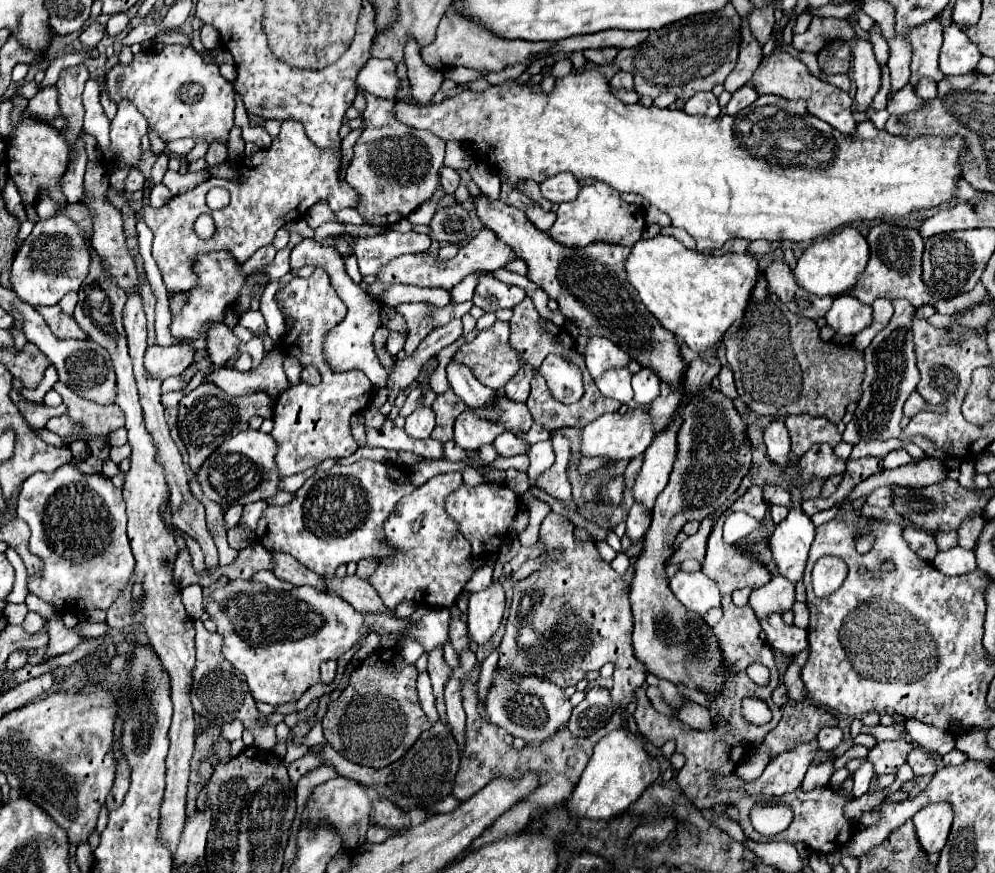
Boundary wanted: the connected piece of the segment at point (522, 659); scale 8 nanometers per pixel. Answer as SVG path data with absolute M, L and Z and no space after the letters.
M550 513L542 521L540 543L544 545L544 551L548 555L558 549L560 559L544 561L540 569L536 569L526 579L514 585L514 597L512 597L510 617L506 623L506 633L498 647L500 653L498 669L534 675L566 689L582 681L588 671L598 671L602 665L614 663L614 687L610 695L612 701L626 707L628 701L632 699L634 689L642 687L646 681L646 667L634 657L634 649L632 649L632 605L628 593L634 577L634 565L630 565L624 577L618 575L610 567L610 563L602 561L600 555L596 555L596 547L592 541L576 541L574 529L576 527L572 521L556 513Z

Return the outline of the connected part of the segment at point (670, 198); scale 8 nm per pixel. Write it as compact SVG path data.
M586 69L582 73L570 73L562 79L556 79L556 89L554 93L546 95L540 91L540 87L530 85L518 85L514 81L508 81L506 85L498 85L498 87L490 87L486 91L464 91L464 95L454 95L450 99L444 99L438 105L426 105L426 107L418 107L418 105L410 105L404 101L396 103L396 119L402 121L408 127L416 127L416 129L428 129L432 131L436 137L444 139L444 141L470 141L478 147L482 147L482 157L486 161L490 161L490 165L504 177L510 179L510 183L516 183L520 179L532 179L536 183L542 183L544 179L562 173L562 171L570 171L574 173L576 179L586 179L586 177L596 177L598 181L608 183L612 189L616 191L628 191L628 193L638 193L644 199L650 201L650 205L658 207L660 211L664 211L670 219L674 227L682 227L686 229L698 243L698 251L706 253L710 249L720 249L726 241L730 239L768 239L768 241L814 241L822 235L830 235L834 229L852 223L852 221L868 221L868 219L878 219L878 217L906 217L914 211L922 211L922 209L936 209L942 203L950 203L954 201L954 191L958 181L962 179L962 155L964 155L964 147L966 141L960 135L952 135L952 137L942 137L942 135L918 135L914 139L908 139L904 135L890 135L886 131L878 131L874 127L870 127L870 121L862 121L856 125L856 131L852 135L842 135L840 131L836 131L834 127L830 127L828 123L824 123L818 117L812 117L806 113L804 103L792 103L786 99L780 99L778 95L760 95L750 107L746 107L744 111L740 111L740 115L720 115L716 119L710 117L700 117L700 115L688 115L680 109L660 109L660 107L642 107L640 103L634 105L624 105L620 99L616 99L610 93L610 87L606 83L606 77L596 71L596 69Z

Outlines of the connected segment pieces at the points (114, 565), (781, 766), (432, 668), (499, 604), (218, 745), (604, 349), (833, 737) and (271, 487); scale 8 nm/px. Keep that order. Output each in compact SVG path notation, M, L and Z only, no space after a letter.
M62 465L52 473L34 473L22 483L16 511L32 531L28 543L30 553L40 557L44 563L42 571L28 577L28 591L56 607L58 615L72 613L80 617L94 609L108 609L118 599L120 591L126 589L136 563L126 537L126 509L122 491L116 489L108 477L102 473L84 475L72 465Z
M810 741L796 747L788 755L772 759L758 779L744 783L744 791L748 795L764 797L782 797L796 791L802 785L802 779L806 775L806 769L810 767L816 749L816 741Z
M442 649L430 651L428 655L428 675L432 679L432 689L436 697L436 709L440 715L440 721L446 721L446 711L444 711L444 685L452 677L452 669L446 665L442 657Z
M492 583L488 589L472 593L468 601L468 633L476 645L488 643L500 627L504 613L504 589Z
M218 737L216 743L214 743L214 751L216 751L216 757L218 757L220 763L228 763L230 761L230 743L226 739Z
M590 337L584 357L592 379L602 375L608 367L624 367L630 361L626 351L622 351L620 347L616 347L616 343L604 337Z
M824 727L824 729L818 733L816 741L818 741L820 751L832 751L832 749L836 749L836 747L840 745L840 741L842 741L842 729L840 729L840 727Z
M240 431L236 437L230 437L226 439L206 461L204 465L200 467L198 471L198 481L202 485L202 491L208 499L220 503L222 507L224 505L248 505L248 503L254 503L254 501L266 501L270 497L274 497L280 489L278 489L278 483L282 479L278 467L276 467L276 449L278 449L278 443L274 441L272 435L266 435L262 431Z

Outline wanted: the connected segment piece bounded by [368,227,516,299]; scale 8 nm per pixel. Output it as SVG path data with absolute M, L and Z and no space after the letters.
M482 227L478 231L478 235L472 237L472 241L468 241L468 245L460 247L458 255L454 259L450 259L450 261L440 261L440 259L434 261L432 257L428 257L424 253L402 255L400 259L394 259L394 263L388 263L388 267L384 267L384 271L380 271L378 281L368 287L368 295L372 295L372 299L382 299L382 291L390 283L408 283L408 285L418 285L418 287L452 289L456 283L460 283L470 273L496 271L496 269L502 269L504 265L508 265L514 259L516 259L516 253L506 243L502 243L496 237L494 231L490 231L488 227Z

